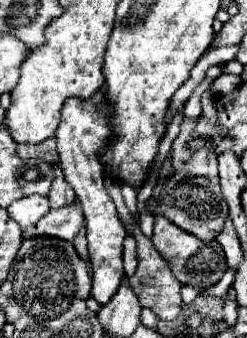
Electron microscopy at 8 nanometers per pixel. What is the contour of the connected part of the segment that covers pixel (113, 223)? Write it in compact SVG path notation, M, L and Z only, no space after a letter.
M101 90L91 98L67 98L61 110L61 122L55 132L59 164L65 170L67 182L73 186L87 220L87 242L89 242L89 258L91 258L91 278L93 290L91 296L105 306L111 296L117 292L119 282L123 278L123 238L125 228L115 210L111 196L107 194L101 178L101 164L97 162L97 150L105 146L105 138L109 138L109 122L105 122L105 110L101 110Z

